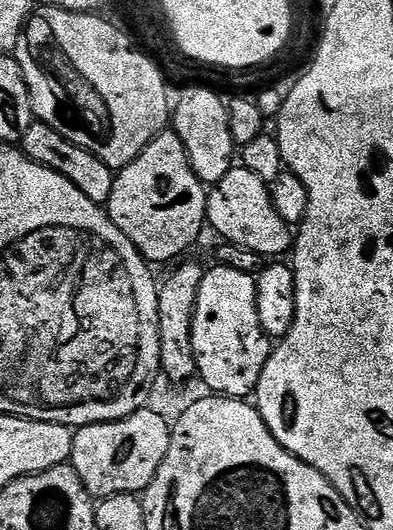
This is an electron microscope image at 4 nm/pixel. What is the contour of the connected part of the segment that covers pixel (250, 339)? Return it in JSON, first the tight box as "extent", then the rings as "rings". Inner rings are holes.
{"extent":[192,263,274,399],"rings":[[[216,263],[213,269],[209,268],[205,272],[194,311],[192,342],[196,356],[196,371],[199,380],[204,380],[204,385],[208,388],[205,390],[221,397],[239,397],[241,399],[251,398],[255,394],[258,379],[274,348],[273,342],[264,332],[262,323],[258,319],[255,276],[235,270],[226,263]]]}

